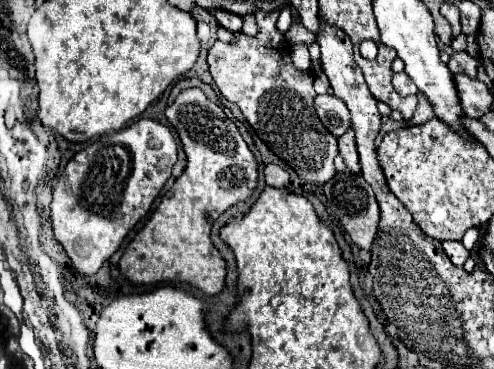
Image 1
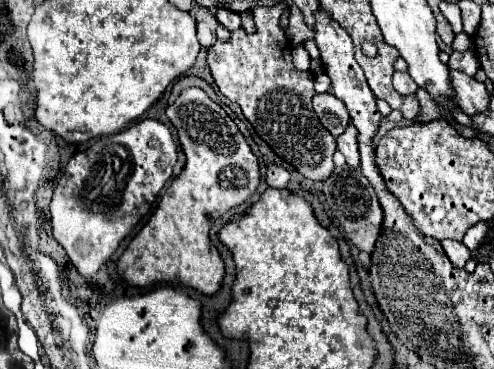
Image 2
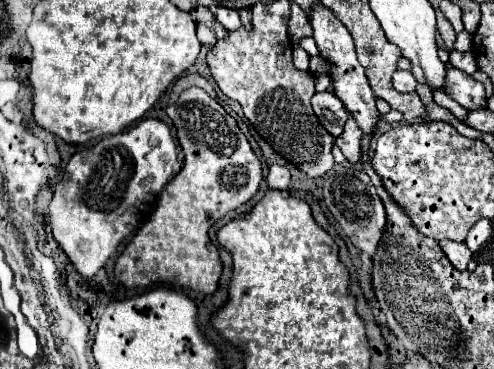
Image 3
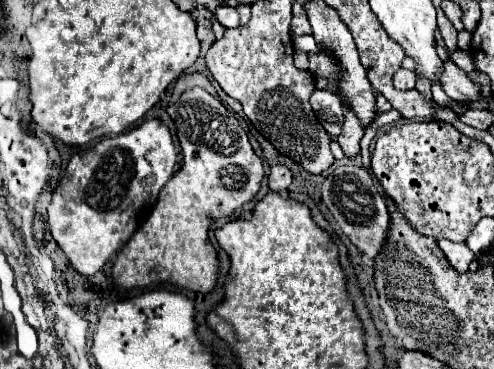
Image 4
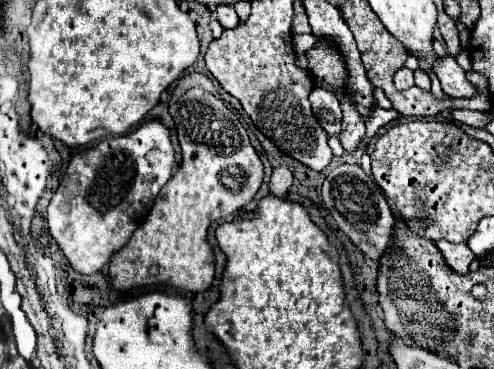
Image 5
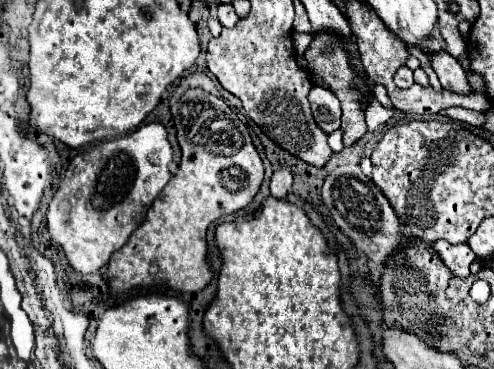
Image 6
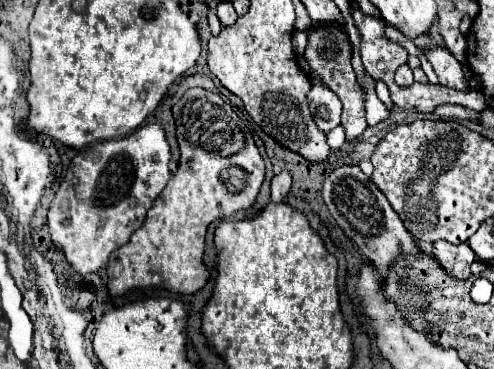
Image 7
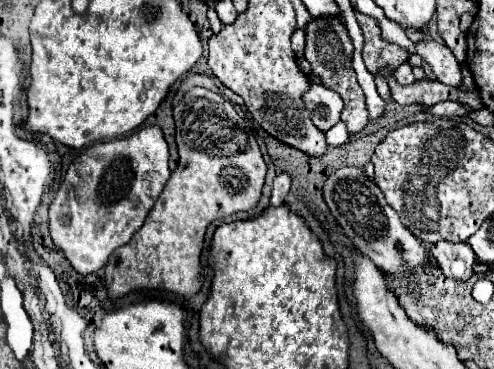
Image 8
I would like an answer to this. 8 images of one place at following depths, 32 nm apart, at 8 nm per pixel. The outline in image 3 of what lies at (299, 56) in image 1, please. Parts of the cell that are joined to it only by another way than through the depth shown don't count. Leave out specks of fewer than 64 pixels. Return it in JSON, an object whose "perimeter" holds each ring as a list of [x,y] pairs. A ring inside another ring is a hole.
{"perimeter":[[[294,48],[292,56],[294,56],[294,66],[296,66],[298,70],[308,70],[310,56],[308,56],[308,52],[306,52],[306,50],[302,50],[302,48]]]}

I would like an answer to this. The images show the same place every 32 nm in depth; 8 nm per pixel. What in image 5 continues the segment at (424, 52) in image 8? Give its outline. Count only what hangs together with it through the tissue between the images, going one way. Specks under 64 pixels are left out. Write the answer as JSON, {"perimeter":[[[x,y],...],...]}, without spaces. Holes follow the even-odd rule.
{"perimeter":[[[452,56],[438,58],[436,76],[442,82],[442,90],[452,98],[474,98],[478,94],[476,88],[468,82],[466,72],[456,64]]]}

